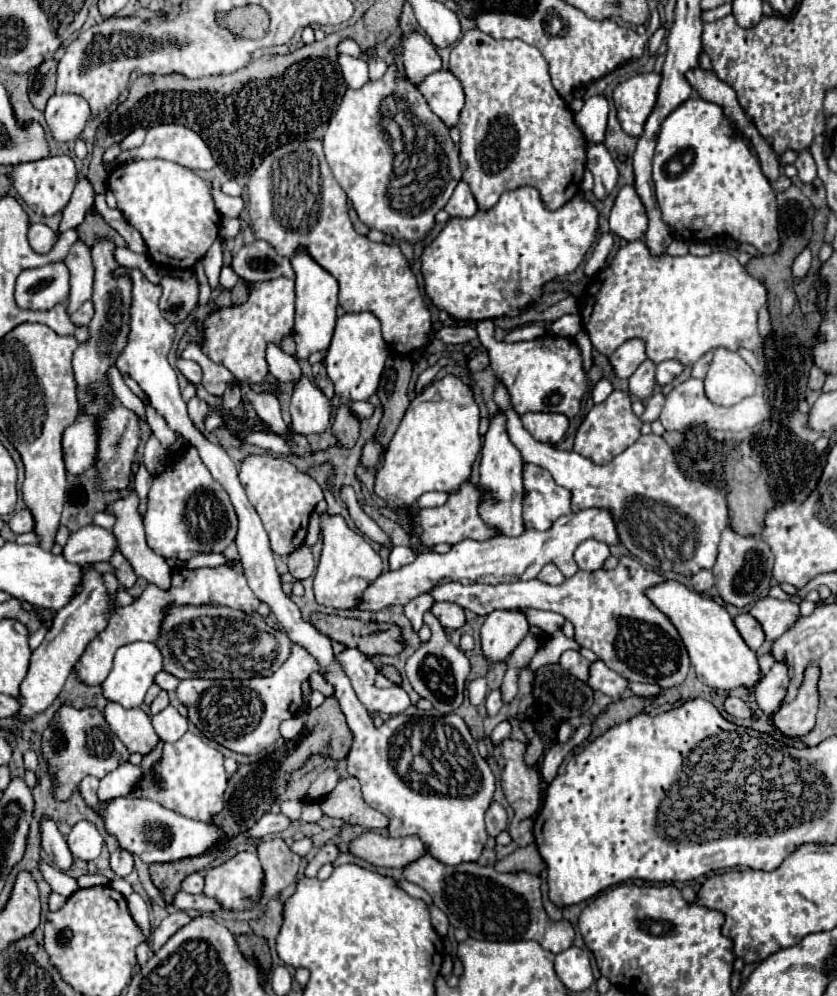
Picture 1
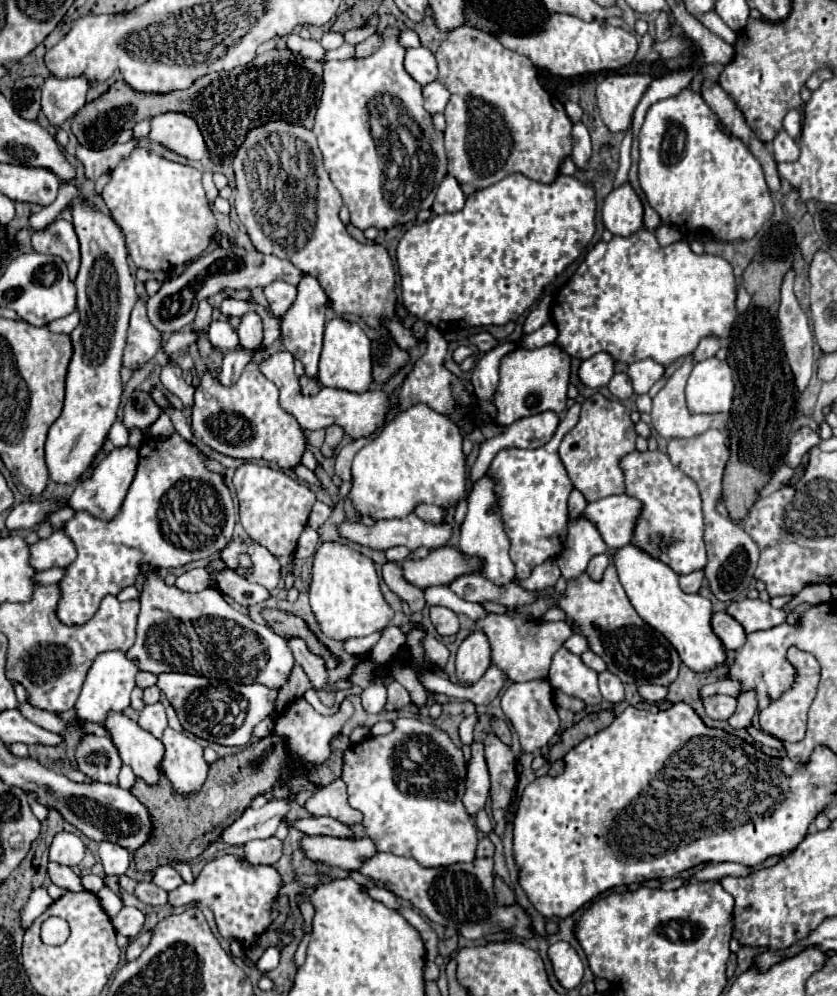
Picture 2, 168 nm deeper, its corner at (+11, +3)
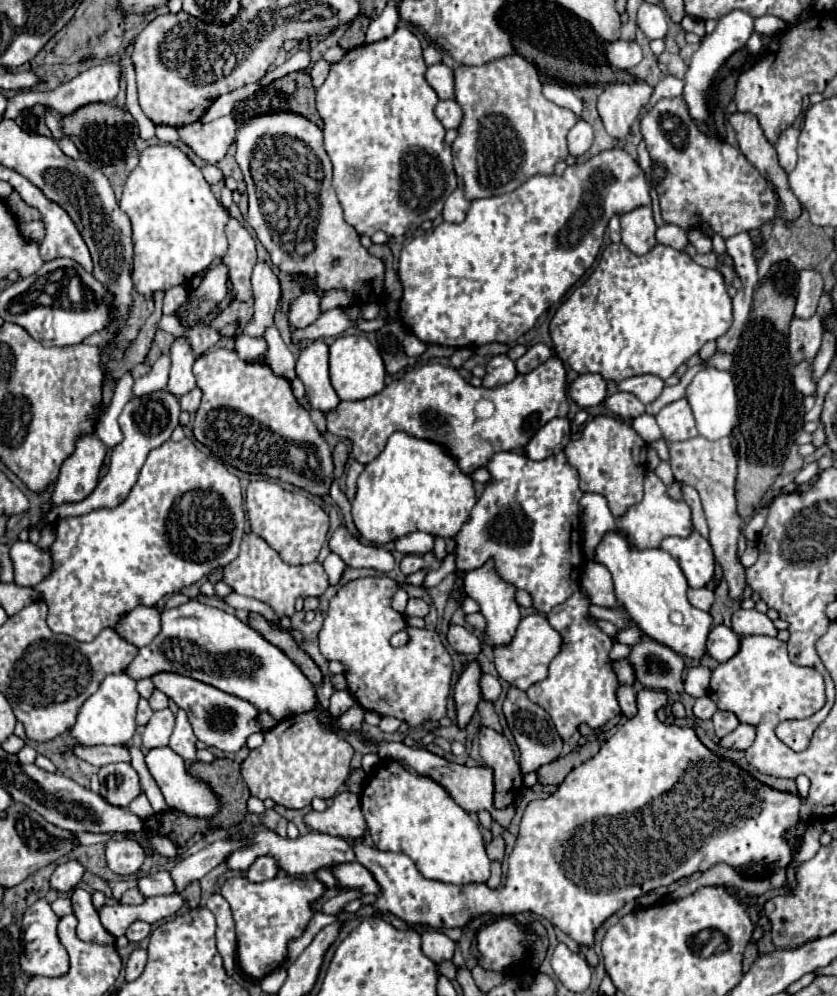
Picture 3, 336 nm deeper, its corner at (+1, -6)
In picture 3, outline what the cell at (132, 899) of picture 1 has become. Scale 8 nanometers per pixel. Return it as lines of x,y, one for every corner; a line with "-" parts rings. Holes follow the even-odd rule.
133,922
129,928
127,928
127,938
129,942
141,942
143,938
147,938
151,932
151,926
147,922

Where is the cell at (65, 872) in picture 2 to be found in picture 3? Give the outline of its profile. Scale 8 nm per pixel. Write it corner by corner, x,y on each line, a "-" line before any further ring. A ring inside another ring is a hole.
75,888
73,894
71,894
71,900
73,900
73,908
75,908
75,916
79,920
79,926
77,926
77,936
85,942
95,942
95,944
101,944
101,946
107,946
107,944
115,944
115,936
109,934
101,922
99,922
99,914
95,912
93,904
91,904
91,894
81,890
81,888

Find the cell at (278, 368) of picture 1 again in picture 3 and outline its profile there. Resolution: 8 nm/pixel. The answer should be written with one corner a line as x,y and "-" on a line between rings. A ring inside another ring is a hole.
257,262
251,274
253,298
255,298
255,314
249,324
243,326
243,334
263,336
265,326
273,324
273,314
281,296
279,280
267,262

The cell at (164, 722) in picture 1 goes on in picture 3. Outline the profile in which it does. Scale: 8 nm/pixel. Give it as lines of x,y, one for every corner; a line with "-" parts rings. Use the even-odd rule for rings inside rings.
169,708
155,712
155,714
151,716
149,724
145,726
143,746
145,746
147,750
167,746
167,744
169,744
169,736
171,736
171,732
173,732
173,724
175,724
175,714
173,714

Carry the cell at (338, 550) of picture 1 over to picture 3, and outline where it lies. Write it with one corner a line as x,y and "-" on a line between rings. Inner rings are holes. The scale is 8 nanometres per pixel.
387,576
361,578
361,580
353,580
347,586
343,586
329,604
329,612
327,612
323,628
319,632
319,648
327,660
339,660
345,666
347,690
355,696
357,704
361,708
375,712
379,716
393,716
393,718
409,724
411,728
419,728
427,722
439,722
445,716
447,696
449,696
449,688
451,688
453,660
435,630
411,628
407,631
409,641
403,648
393,648
389,644
389,640
395,632
407,628
405,616
391,608
391,598
395,592
397,592
397,582

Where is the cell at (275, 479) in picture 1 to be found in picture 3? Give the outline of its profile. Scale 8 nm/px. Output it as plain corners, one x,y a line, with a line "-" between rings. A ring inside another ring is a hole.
255,480
247,486
245,492
247,516
251,522
251,530
265,538
285,562
289,564
309,564
319,556
321,546
327,540
329,516
307,496
283,490
273,480

